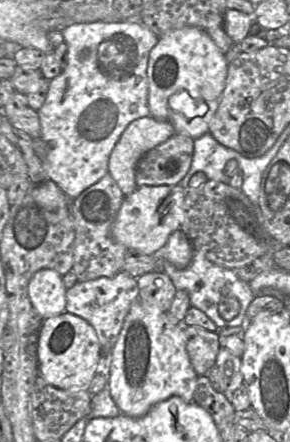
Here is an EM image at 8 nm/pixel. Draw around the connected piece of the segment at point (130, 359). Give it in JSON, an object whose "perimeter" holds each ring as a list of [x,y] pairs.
{"perimeter":[[[139,300],[131,304],[108,370],[110,395],[122,414],[140,418],[157,403],[179,396],[193,402],[197,378],[186,350],[184,324],[172,324],[168,313],[146,310]]]}

